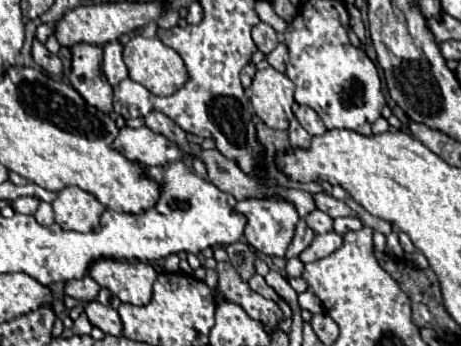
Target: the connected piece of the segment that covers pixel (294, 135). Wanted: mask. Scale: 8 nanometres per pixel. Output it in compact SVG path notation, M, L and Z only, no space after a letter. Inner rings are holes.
M297 119L291 121L287 133L289 133L289 141L291 141L293 149L309 149L311 147L311 135L299 125Z

